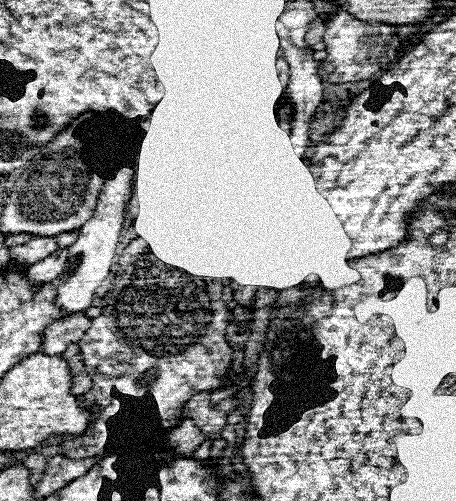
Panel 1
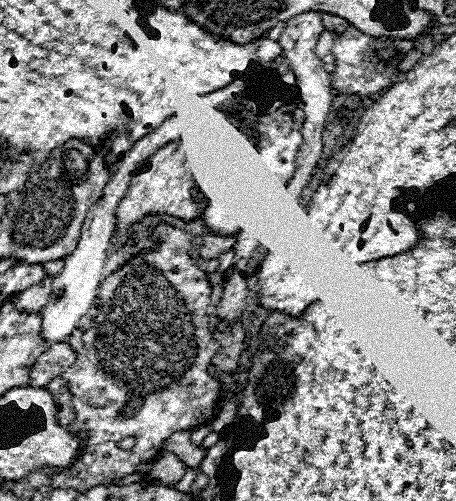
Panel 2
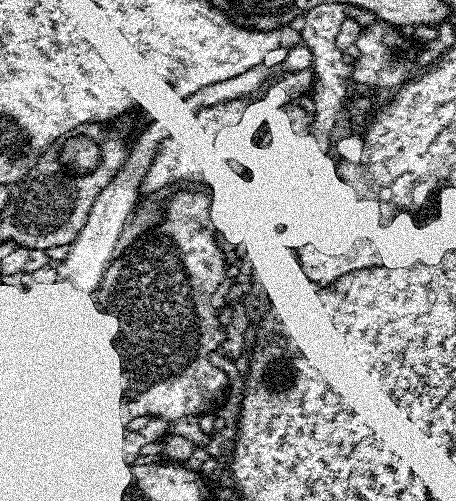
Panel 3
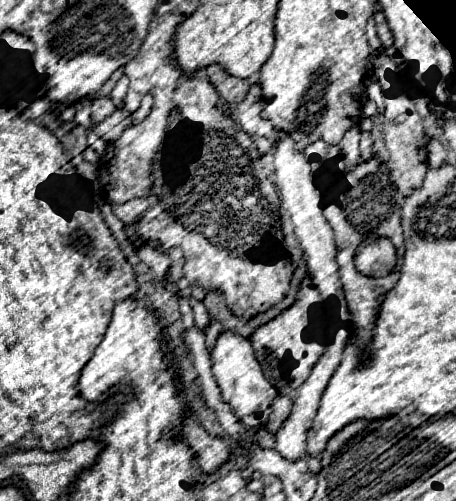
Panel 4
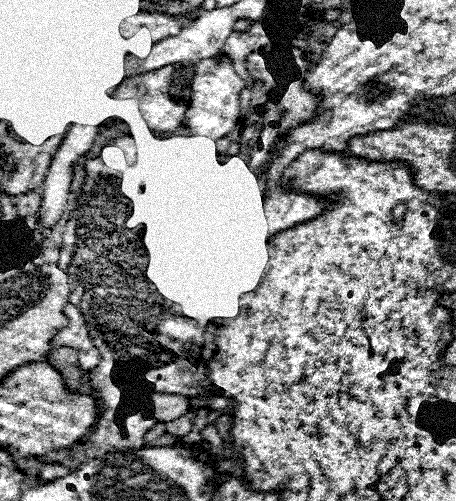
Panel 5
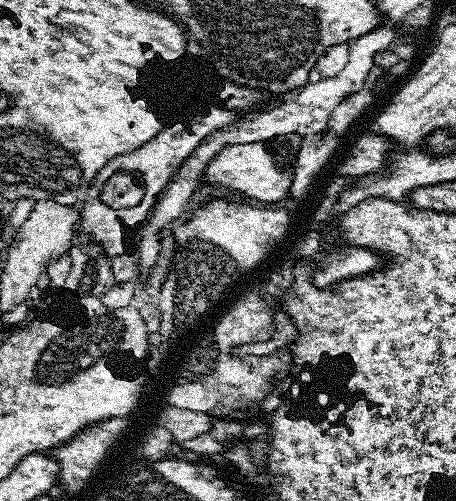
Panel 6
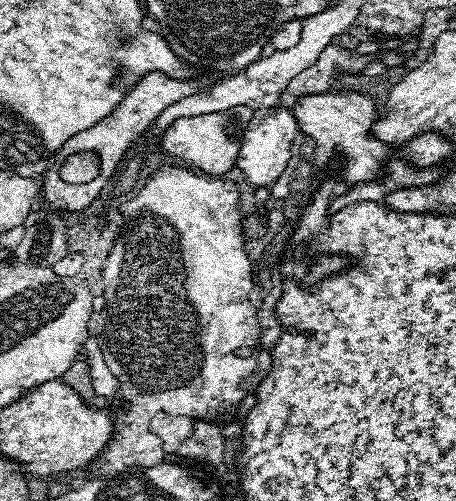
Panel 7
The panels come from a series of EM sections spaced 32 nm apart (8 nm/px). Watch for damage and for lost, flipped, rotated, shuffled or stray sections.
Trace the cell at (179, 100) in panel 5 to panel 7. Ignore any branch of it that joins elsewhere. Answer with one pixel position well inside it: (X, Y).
(211, 142)

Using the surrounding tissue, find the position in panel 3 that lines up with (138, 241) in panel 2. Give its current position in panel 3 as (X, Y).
(160, 218)

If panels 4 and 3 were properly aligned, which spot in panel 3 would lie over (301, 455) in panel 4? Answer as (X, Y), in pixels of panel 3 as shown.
(300, 42)

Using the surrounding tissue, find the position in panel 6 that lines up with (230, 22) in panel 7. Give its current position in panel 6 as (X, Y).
(275, 48)

